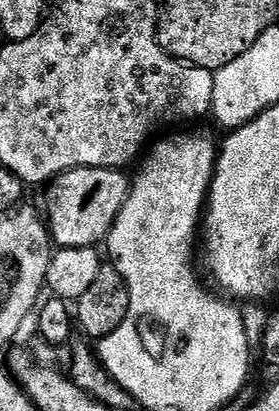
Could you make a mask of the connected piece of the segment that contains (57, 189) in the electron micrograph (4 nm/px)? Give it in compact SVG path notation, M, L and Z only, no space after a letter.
M75 168L50 181L45 219L51 239L59 248L90 248L107 239L115 219L125 206L131 180L126 171L117 168Z

